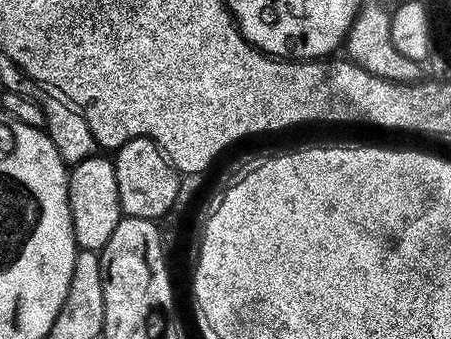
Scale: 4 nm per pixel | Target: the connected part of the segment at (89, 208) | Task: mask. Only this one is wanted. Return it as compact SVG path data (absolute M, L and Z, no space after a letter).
M96 155L70 166L67 174L67 198L76 246L79 249L102 251L113 227L117 227L119 218L124 216L117 195L114 160L107 155Z

